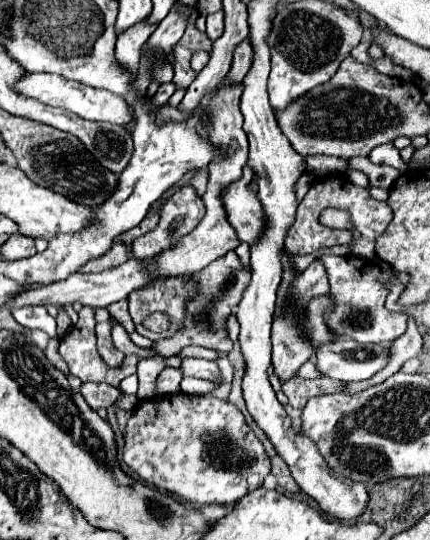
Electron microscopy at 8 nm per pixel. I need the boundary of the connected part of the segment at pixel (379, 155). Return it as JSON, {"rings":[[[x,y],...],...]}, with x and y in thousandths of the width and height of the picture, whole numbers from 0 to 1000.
{"rings":[[[895,265],[895,269],[872,272],[872,280],[863,280],[858,294],[863,294],[867,302],[895,302],[895,306],[909,306],[909,309],[928,313],[933,320],[942,317],[937,294],[933,294],[933,287],[928,287],[928,276],[923,276],[914,265]]]}

